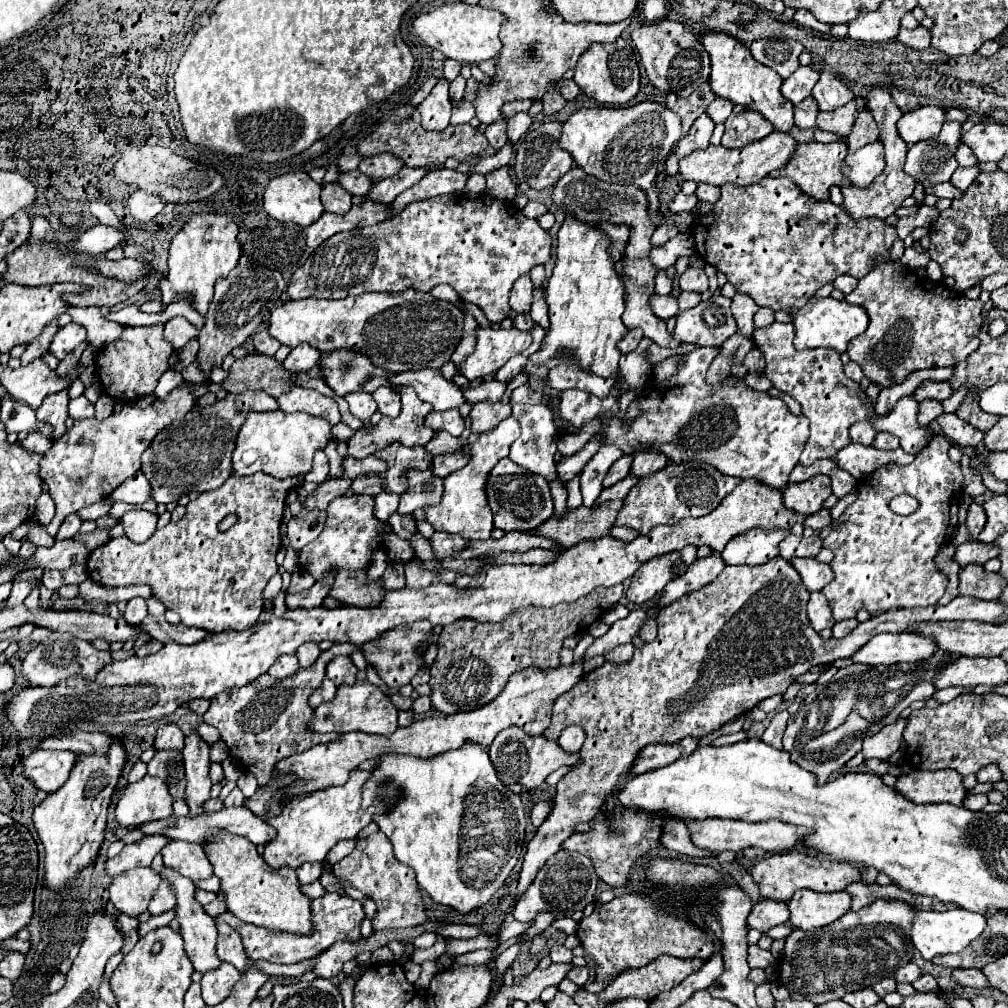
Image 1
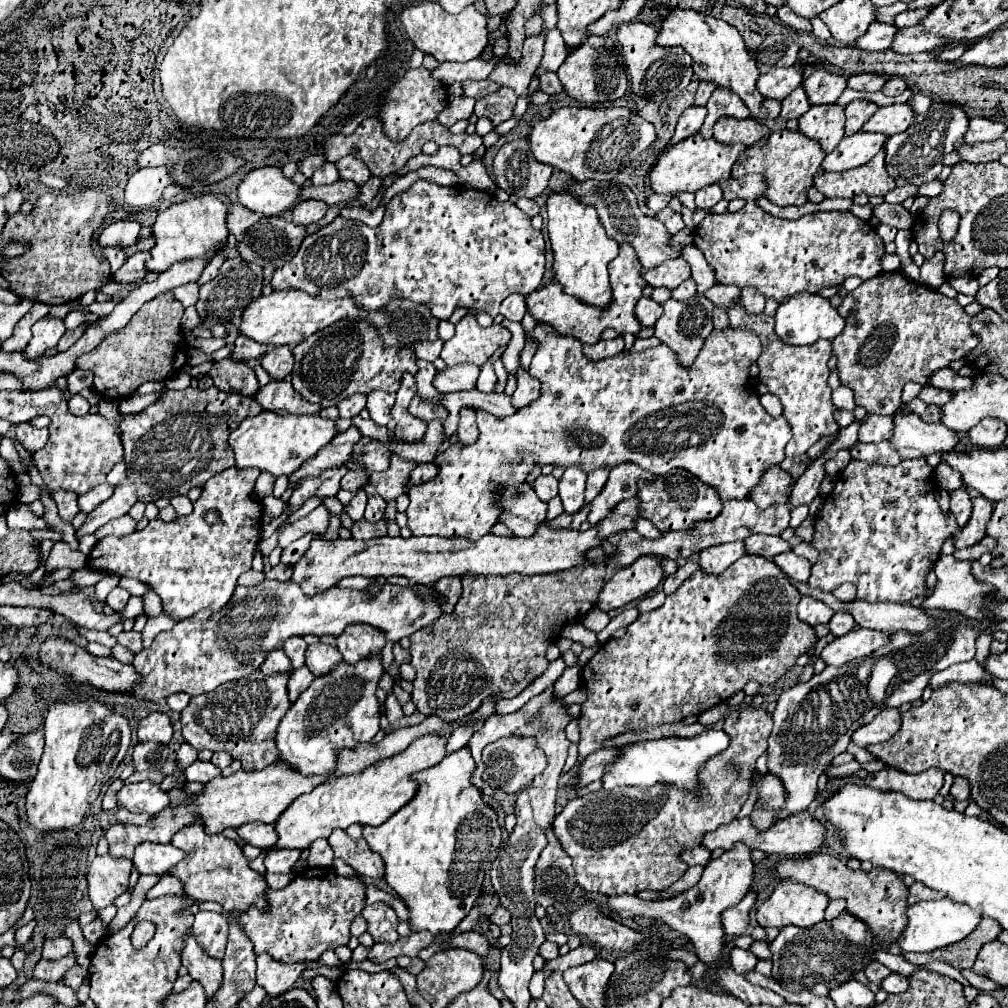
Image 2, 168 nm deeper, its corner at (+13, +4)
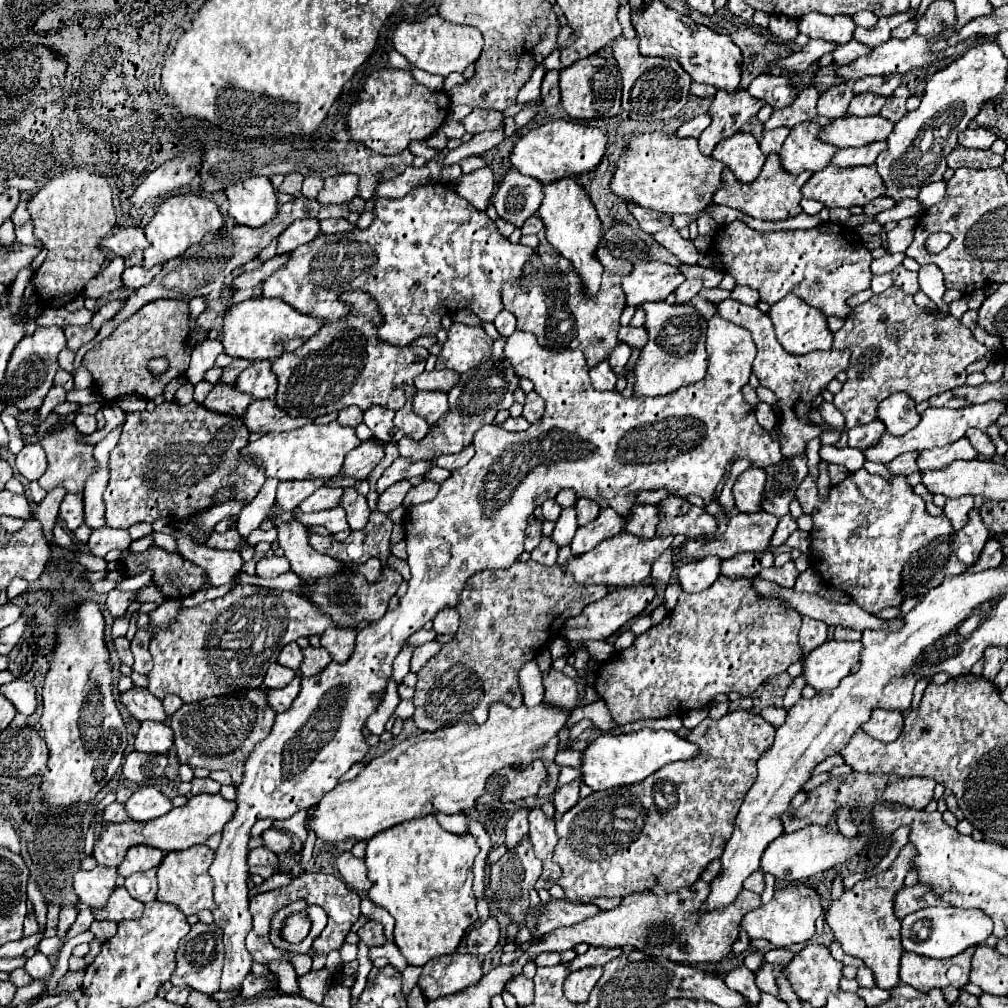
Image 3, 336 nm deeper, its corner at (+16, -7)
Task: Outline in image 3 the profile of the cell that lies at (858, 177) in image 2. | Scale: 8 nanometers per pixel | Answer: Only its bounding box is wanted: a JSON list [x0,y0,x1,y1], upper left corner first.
[802,165,884,207]

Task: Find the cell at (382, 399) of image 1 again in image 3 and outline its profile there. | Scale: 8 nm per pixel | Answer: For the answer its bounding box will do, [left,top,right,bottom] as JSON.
[364,407,398,441]

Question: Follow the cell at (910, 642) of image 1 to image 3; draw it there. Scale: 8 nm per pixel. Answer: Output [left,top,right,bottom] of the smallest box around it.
[804,641,860,691]

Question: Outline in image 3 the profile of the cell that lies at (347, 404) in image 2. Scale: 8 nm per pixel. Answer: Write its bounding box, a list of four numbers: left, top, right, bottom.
[338,407,362,427]

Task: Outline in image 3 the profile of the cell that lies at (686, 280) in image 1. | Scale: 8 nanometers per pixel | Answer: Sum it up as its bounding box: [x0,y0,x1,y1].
[622,261,684,305]

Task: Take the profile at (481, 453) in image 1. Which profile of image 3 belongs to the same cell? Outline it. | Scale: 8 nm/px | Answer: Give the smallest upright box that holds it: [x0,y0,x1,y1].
[210,315,782,991]

